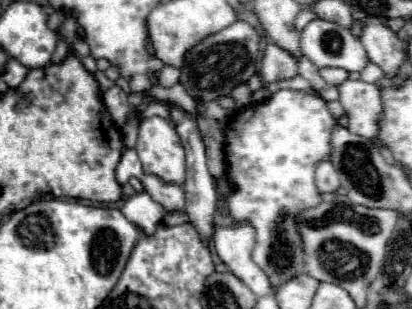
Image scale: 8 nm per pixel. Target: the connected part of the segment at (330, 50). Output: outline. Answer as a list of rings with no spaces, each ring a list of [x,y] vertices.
[[[314,19],[302,29],[300,47],[316,67],[362,71],[370,63],[358,37],[354,37],[348,29],[324,19]]]

